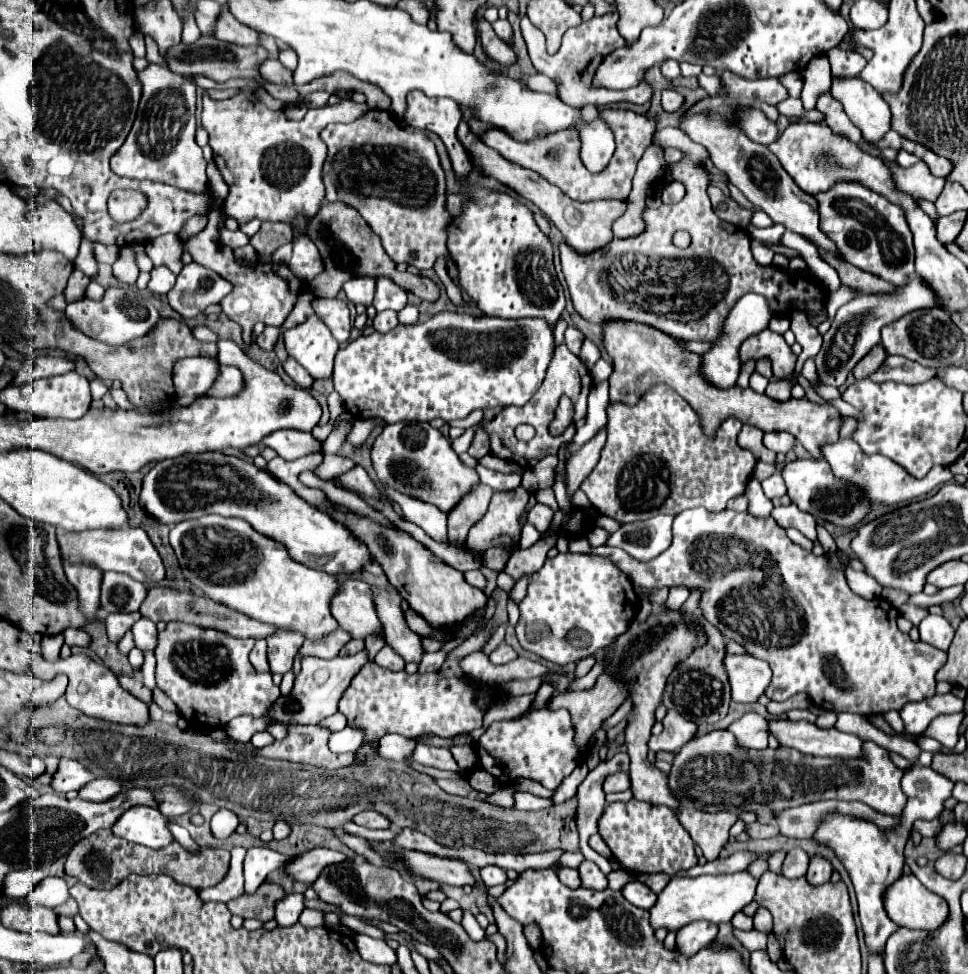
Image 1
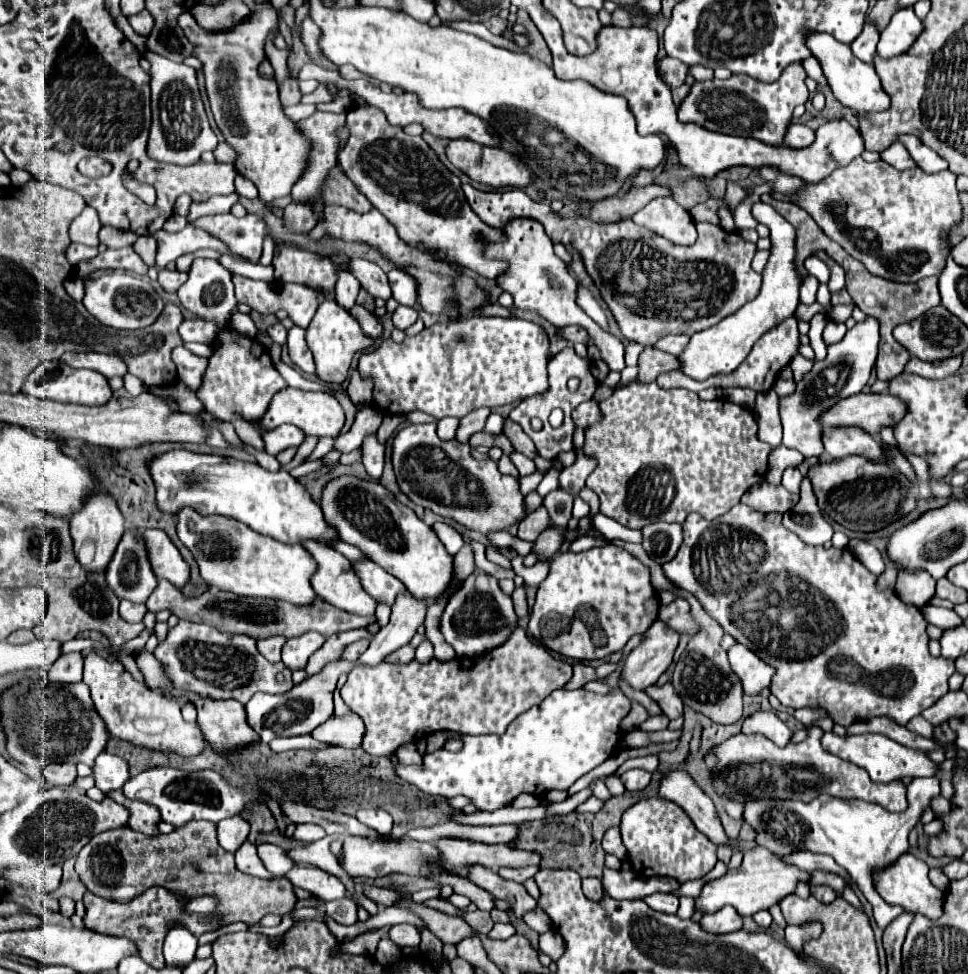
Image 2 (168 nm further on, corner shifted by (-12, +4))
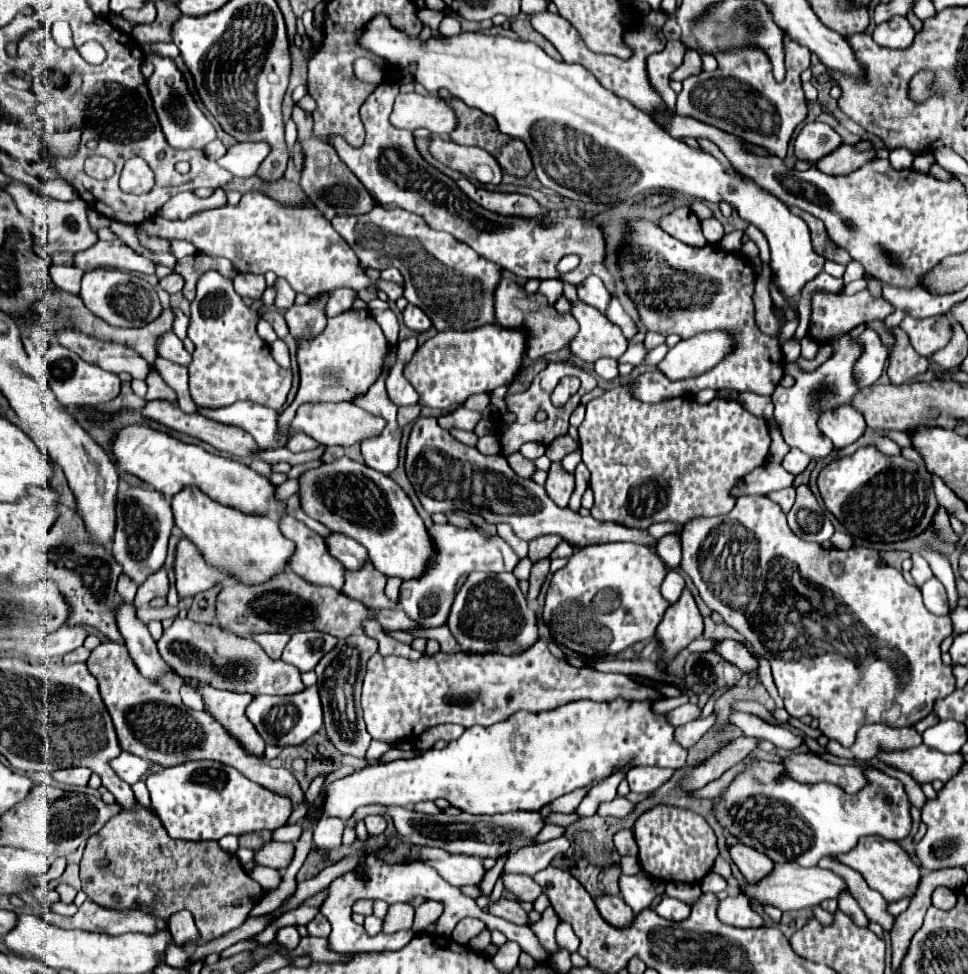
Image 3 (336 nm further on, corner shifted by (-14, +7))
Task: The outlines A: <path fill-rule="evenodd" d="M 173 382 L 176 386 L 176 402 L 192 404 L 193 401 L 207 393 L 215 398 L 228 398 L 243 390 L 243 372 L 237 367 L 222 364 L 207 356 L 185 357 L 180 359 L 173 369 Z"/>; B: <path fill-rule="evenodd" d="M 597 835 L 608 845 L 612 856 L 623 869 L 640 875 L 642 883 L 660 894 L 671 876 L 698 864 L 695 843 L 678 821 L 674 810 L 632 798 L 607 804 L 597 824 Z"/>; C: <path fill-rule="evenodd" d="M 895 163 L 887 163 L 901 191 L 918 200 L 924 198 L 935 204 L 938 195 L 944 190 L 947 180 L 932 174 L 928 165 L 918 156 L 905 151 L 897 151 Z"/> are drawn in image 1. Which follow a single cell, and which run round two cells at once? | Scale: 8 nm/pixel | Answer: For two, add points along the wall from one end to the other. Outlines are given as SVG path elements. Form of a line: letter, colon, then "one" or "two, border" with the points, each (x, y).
A: two, border (221, 365), (219, 367), (219, 374), (207, 389), (207, 392)
B: two, border (640, 875), (642, 873), (659, 871), (670, 876)
C: two, border (920, 160), (909, 167), (901, 167), (895, 162)

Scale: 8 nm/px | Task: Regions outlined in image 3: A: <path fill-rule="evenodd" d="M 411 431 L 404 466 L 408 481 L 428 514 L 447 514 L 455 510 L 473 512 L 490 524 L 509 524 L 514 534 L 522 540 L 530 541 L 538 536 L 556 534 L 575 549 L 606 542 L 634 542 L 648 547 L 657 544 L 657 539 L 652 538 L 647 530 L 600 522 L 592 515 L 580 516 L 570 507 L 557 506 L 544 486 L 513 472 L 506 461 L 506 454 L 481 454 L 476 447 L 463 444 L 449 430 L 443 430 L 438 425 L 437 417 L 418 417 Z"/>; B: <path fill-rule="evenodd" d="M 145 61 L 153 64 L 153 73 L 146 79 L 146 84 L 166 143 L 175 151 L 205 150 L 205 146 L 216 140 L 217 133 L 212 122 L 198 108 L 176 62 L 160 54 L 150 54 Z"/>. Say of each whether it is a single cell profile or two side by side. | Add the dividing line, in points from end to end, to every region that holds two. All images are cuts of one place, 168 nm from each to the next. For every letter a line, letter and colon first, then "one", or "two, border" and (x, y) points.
A: one
B: one

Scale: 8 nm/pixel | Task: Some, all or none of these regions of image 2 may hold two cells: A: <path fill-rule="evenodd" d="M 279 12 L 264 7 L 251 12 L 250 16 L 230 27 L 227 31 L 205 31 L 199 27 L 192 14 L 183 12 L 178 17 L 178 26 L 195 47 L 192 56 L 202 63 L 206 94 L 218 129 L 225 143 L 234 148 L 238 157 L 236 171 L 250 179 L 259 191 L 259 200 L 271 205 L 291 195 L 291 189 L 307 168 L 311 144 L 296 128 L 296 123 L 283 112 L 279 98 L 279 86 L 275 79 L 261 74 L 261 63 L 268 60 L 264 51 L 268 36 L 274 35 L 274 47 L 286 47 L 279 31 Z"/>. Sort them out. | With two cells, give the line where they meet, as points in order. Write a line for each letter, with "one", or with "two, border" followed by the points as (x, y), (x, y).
A: one

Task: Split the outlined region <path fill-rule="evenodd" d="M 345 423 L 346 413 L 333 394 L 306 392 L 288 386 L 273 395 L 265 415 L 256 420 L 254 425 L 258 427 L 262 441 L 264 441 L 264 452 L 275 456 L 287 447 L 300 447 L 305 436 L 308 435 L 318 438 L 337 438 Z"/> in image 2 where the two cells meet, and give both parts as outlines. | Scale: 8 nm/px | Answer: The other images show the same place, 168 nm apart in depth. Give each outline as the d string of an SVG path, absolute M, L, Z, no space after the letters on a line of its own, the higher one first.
M287 387L273 395L265 415L256 420L254 425L261 430L271 430L279 425L289 424L299 427L304 432L304 436L314 435L314 437L339 437L342 427L346 423L346 413L342 405L333 394L321 392L306 392L294 387Z
M289 424L279 425L271 430L259 429L262 441L264 441L264 452L275 456L287 447L300 447L305 440L304 432L299 427Z

